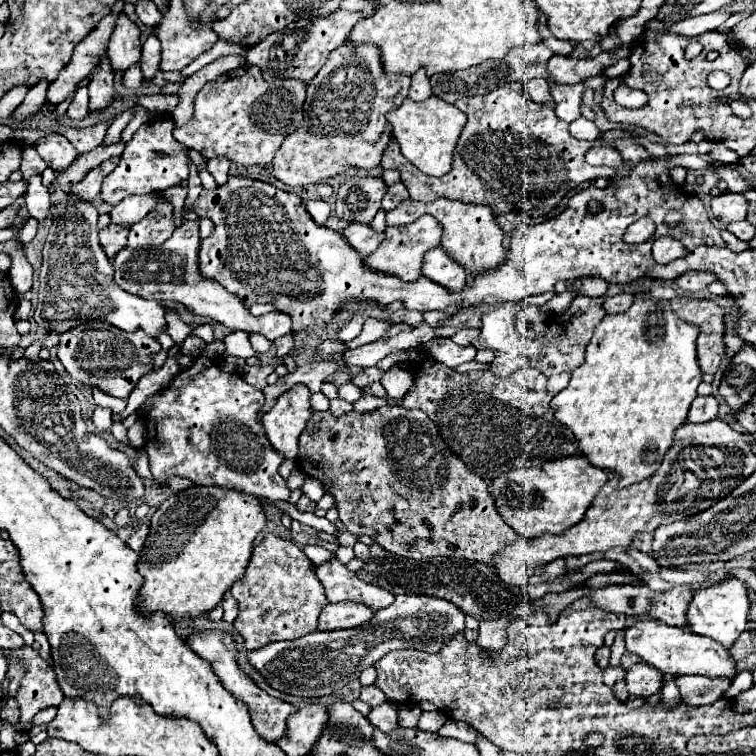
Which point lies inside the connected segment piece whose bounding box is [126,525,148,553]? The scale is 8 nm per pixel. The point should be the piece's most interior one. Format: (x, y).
(136, 539)

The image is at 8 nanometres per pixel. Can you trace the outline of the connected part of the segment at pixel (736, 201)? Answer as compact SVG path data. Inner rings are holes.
M724 193L718 197L712 197L712 213L724 225L734 221L744 221L746 211L748 211L748 201L744 199L744 195Z

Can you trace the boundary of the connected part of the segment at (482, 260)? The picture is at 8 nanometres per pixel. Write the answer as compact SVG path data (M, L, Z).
M436 199L434 203L418 203L418 201L404 201L394 211L386 215L388 225L408 225L410 221L418 219L420 215L432 215L436 217L444 227L444 243L442 249L448 253L450 259L460 263L466 271L466 275L476 277L478 273L492 271L500 267L506 259L504 247L502 247L502 229L498 227L492 211L488 207L472 207L450 199Z

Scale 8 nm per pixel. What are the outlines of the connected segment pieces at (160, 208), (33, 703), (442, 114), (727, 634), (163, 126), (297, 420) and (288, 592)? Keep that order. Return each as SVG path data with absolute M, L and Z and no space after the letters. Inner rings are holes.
M158 195L156 209L144 217L140 223L134 223L128 233L128 245L130 249L150 249L160 247L174 231L174 215L172 205Z
M20 647L12 653L12 659L26 667L16 701L20 705L20 723L28 725L38 711L46 707L58 707L64 695L56 683L50 663L46 663L32 647Z
M434 95L420 103L406 99L396 111L388 115L388 123L392 127L394 139L400 145L402 155L412 161L422 173L442 177L452 169L452 153L466 125L466 115L456 105L450 105Z
M730 579L730 581L718 583L714 587L700 589L694 593L688 613L686 613L686 625L694 635L706 635L722 643L726 649L730 649L732 643L738 639L738 635L746 629L748 609L750 609L750 601L748 601L746 585L740 579Z
M162 113L162 115L156 115L150 123L142 125L134 133L134 139L130 143L126 143L126 147L124 147L118 167L110 175L106 175L102 181L100 197L106 203L118 205L124 197L128 197L132 193L162 193L168 187L174 187L188 179L188 175L190 175L188 147L184 147L182 143L178 143L172 137L174 125L176 125L176 121L172 119L172 115ZM164 147L174 147L174 153L166 151ZM158 153L164 153L164 157L158 157Z
M294 387L294 391L286 391L286 395L282 395L282 399L278 399L276 405L262 417L272 449L284 459L296 459L298 437L310 415L310 395L306 395L306 387Z
M264 535L260 545L254 547L242 579L230 589L232 597L238 601L234 627L244 637L244 647L248 651L274 641L298 639L316 629L320 611L328 605L328 599L322 591L322 583L318 583L312 573L312 567L312 561L298 545L278 535Z

